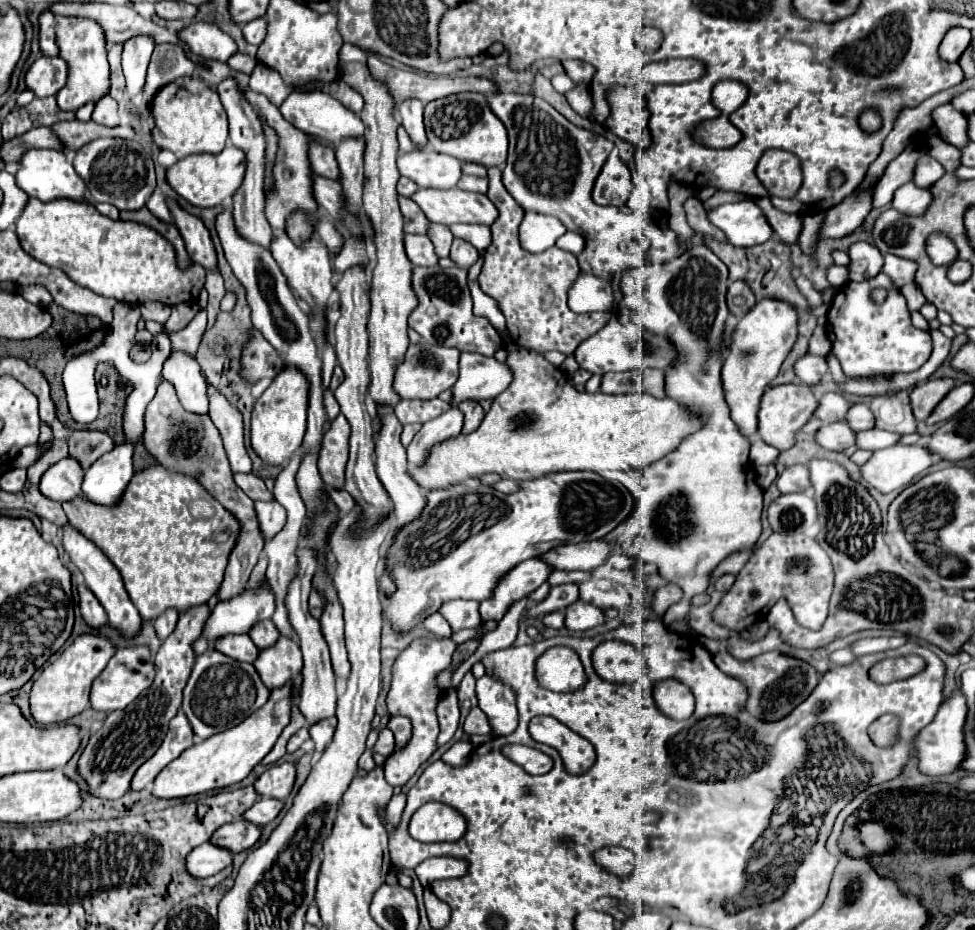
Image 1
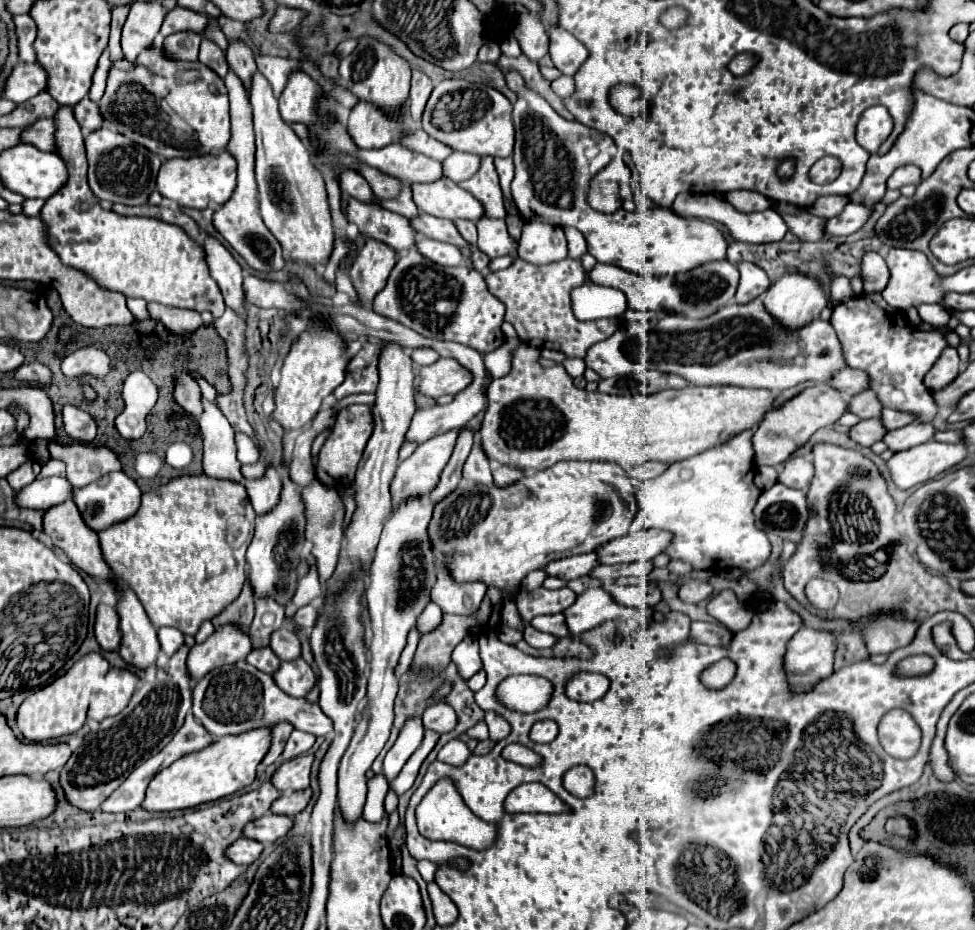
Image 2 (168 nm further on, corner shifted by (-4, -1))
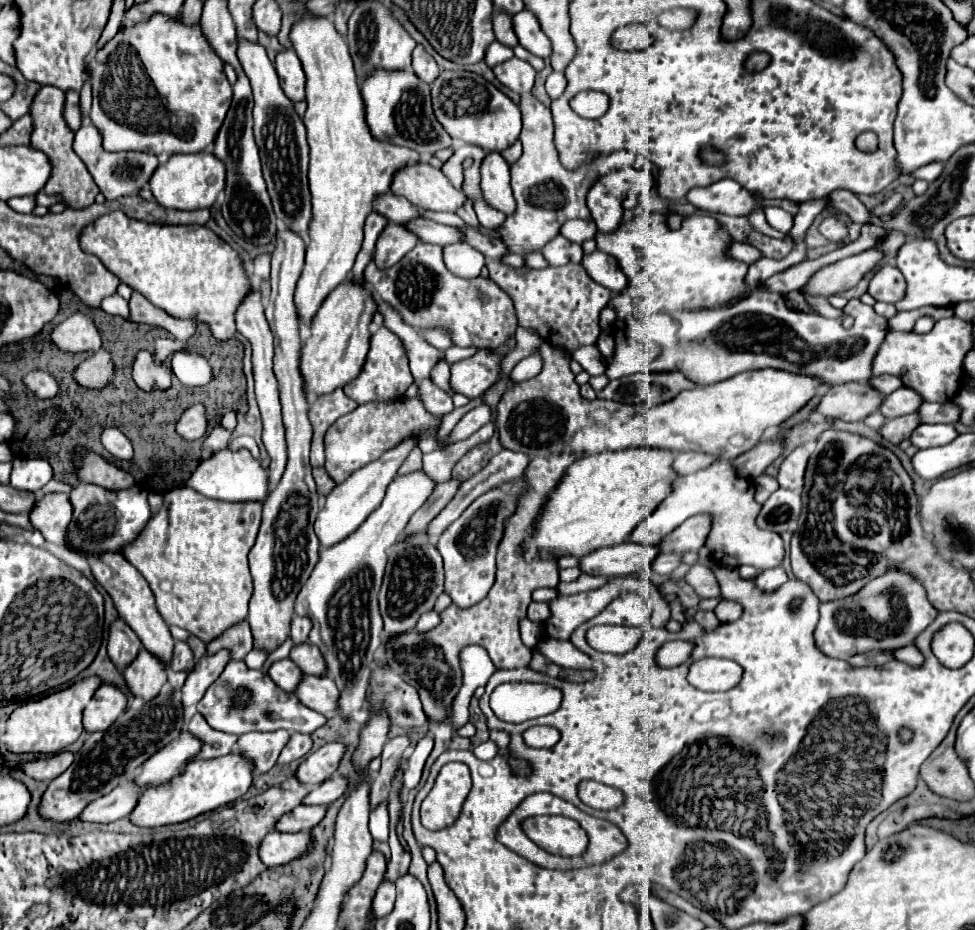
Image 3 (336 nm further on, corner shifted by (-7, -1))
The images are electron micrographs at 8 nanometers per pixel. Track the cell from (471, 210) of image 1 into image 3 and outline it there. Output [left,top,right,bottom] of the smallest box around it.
[390,162,464,212]

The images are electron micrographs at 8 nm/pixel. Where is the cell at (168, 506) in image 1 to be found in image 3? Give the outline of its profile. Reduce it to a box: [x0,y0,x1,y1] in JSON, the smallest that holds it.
[124,488,260,644]

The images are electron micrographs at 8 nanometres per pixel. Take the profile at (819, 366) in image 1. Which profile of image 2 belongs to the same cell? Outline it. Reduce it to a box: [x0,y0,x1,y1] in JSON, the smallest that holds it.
[829,368,869,396]

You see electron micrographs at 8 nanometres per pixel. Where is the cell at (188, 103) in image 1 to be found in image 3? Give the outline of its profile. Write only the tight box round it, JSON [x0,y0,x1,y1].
[84,14,232,154]

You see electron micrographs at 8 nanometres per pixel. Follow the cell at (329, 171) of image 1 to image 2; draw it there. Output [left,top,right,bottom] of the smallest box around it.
[339,172,373,202]

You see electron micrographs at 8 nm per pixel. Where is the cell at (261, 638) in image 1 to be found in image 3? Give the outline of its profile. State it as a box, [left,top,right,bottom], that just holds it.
[290,644,326,676]

